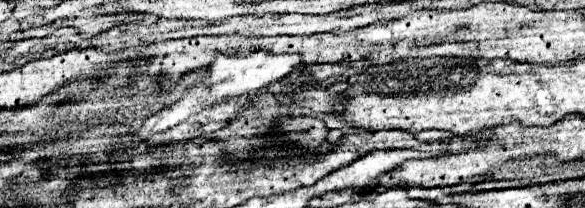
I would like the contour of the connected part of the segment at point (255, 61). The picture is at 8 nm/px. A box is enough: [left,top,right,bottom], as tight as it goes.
[125,53,299,141]

